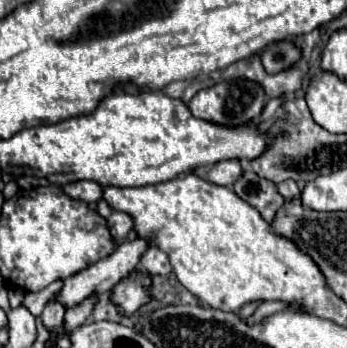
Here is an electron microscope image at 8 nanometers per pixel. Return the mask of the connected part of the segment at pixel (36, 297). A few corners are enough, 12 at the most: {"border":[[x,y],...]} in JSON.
{"border":[[64,281],[50,283],[38,293],[26,293],[24,307],[32,315],[40,315]]}

